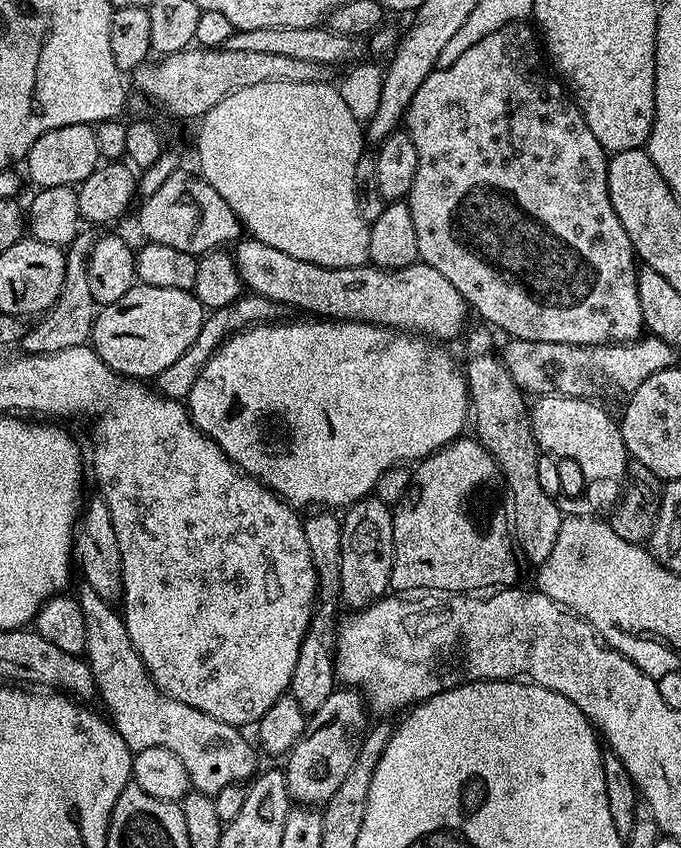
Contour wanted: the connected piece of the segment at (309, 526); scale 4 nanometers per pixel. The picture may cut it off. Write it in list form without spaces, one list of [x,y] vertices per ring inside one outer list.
[[[316,510],[303,517],[306,546],[310,546],[310,560],[316,571],[316,603],[308,623],[308,632],[298,650],[298,662],[294,662],[294,674],[290,695],[305,714],[311,714],[326,703],[326,698],[336,691],[336,634],[338,615],[336,604],[341,603],[340,579],[342,578],[342,526],[341,517],[332,510]]]

